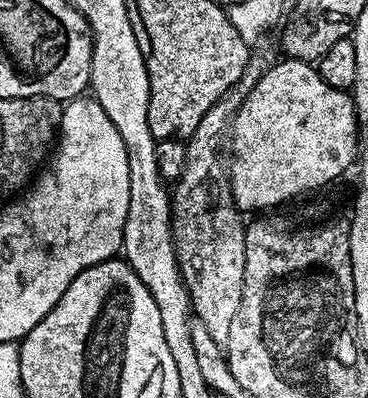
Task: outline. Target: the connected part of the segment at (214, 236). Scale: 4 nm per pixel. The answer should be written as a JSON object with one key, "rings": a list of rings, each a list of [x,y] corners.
{"rings":[[[258,47],[250,51],[249,61],[243,74],[229,90],[203,114],[199,126],[195,126],[193,133],[187,137],[187,164],[183,166],[183,174],[171,188],[173,201],[173,245],[179,262],[181,277],[185,289],[193,303],[193,315],[203,326],[207,326],[207,334],[215,338],[215,342],[222,346],[227,342],[227,333],[231,331],[231,322],[235,318],[235,310],[239,310],[239,298],[243,298],[243,266],[245,265],[245,226],[246,221],[239,211],[237,203],[233,201],[233,191],[229,185],[229,174],[226,161],[221,161],[221,135],[226,135],[227,129],[233,123],[233,116],[243,106],[247,94],[255,90],[259,78],[267,74],[267,70],[277,63],[279,56],[269,48]]]}

